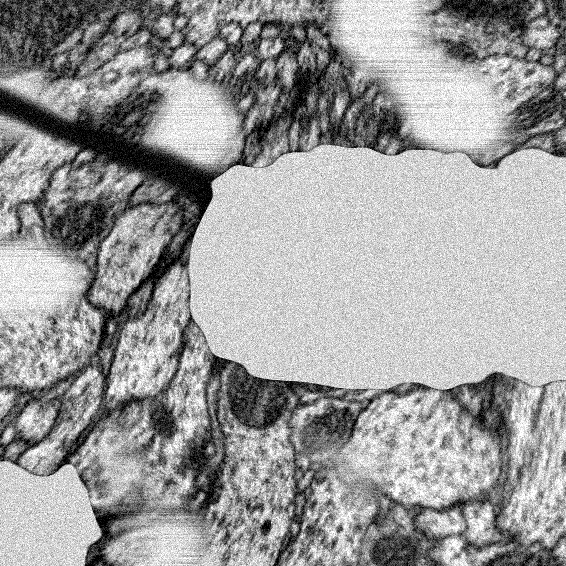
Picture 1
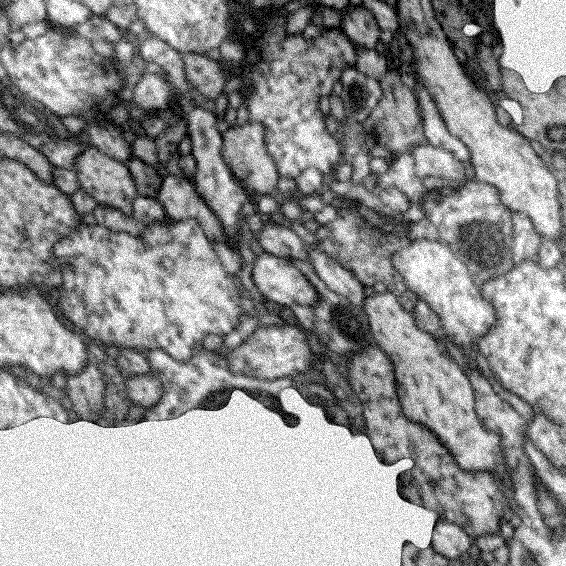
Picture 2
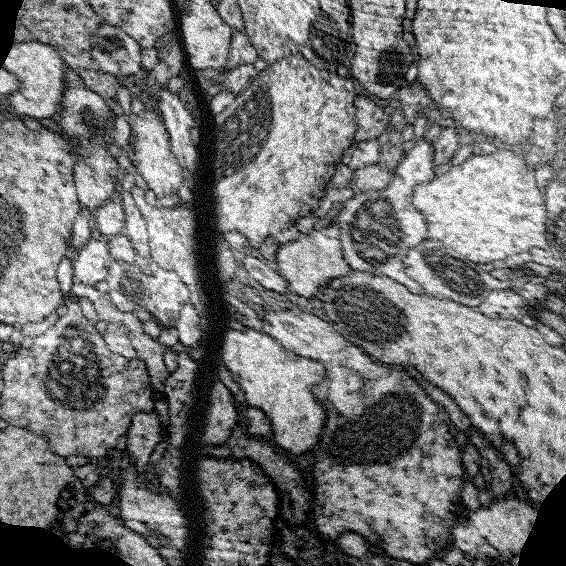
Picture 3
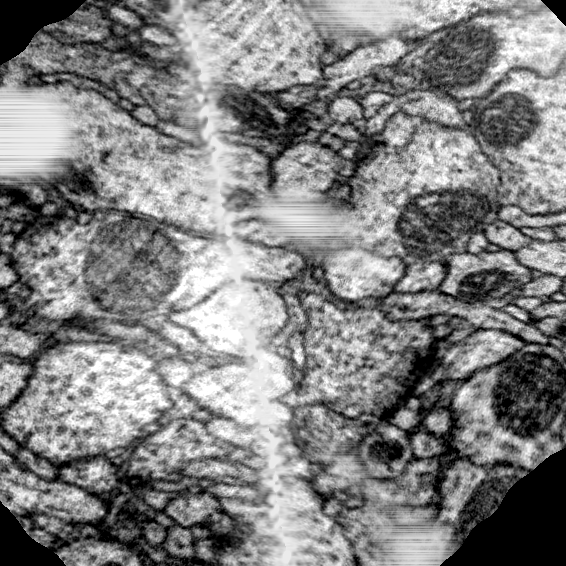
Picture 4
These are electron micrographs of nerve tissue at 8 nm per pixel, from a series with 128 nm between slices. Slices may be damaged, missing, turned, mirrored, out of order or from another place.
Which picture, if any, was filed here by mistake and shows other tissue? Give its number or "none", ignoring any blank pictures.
none

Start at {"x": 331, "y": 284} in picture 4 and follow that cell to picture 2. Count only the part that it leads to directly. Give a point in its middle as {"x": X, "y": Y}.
{"x": 278, "y": 279}

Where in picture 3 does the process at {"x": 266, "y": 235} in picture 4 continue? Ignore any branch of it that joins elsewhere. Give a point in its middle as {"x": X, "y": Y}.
{"x": 266, "y": 276}

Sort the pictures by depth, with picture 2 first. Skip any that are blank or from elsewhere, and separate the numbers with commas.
2, 1, 3, 4

